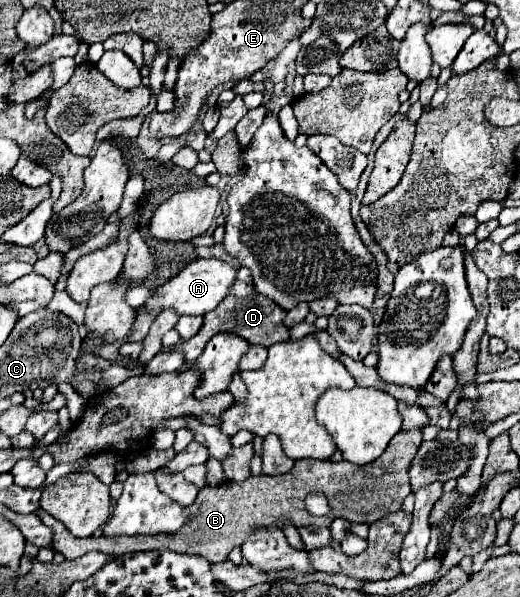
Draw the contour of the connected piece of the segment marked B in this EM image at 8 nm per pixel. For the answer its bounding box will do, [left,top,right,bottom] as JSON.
[38,429,422,563]

